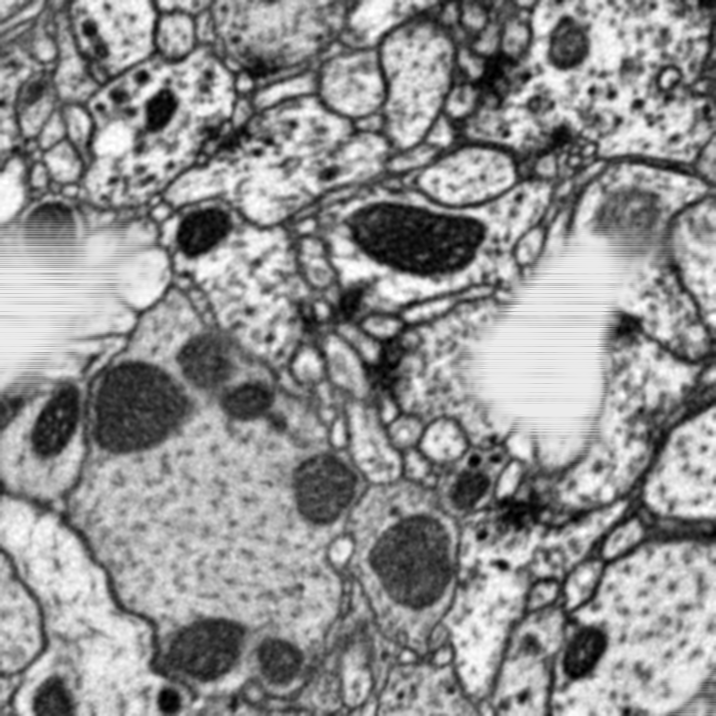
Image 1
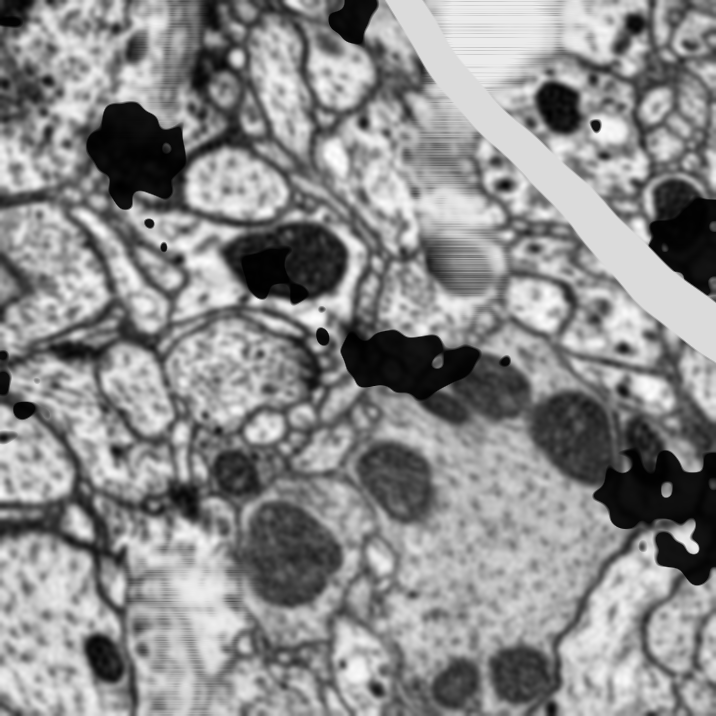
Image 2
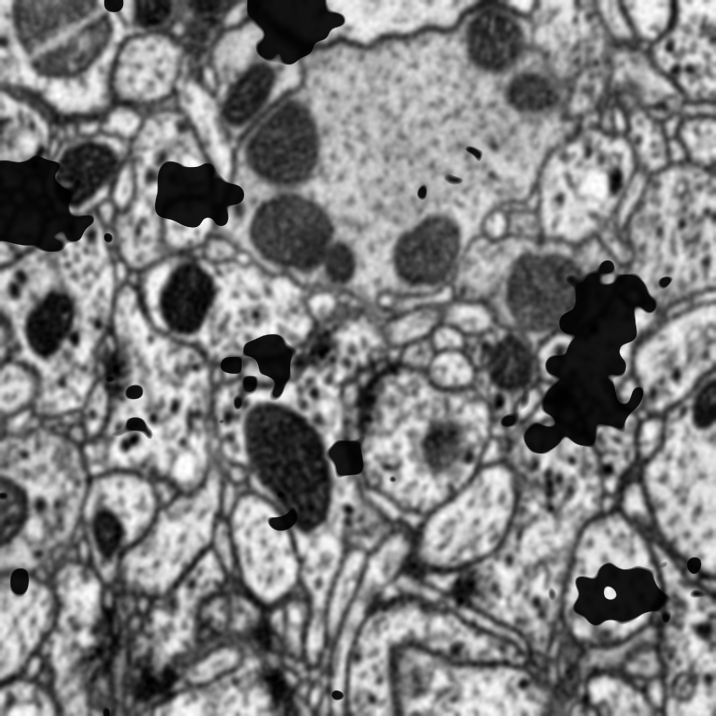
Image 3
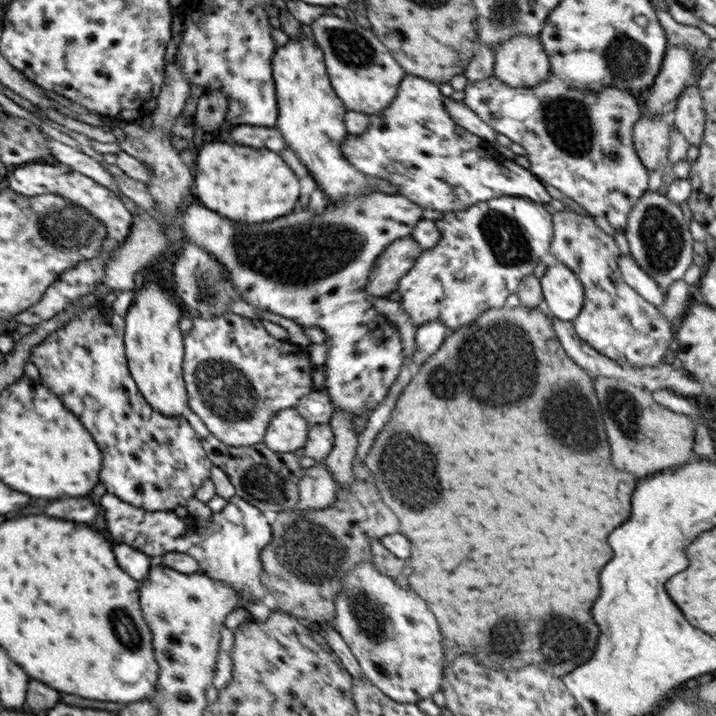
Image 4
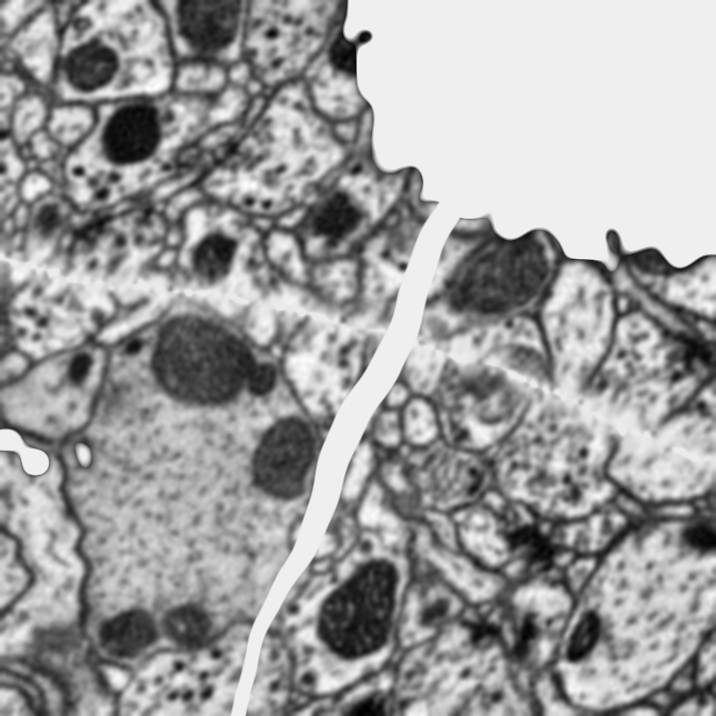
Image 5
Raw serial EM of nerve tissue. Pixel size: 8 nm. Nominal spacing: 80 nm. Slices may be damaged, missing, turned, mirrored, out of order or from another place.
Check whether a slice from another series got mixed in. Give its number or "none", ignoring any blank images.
none

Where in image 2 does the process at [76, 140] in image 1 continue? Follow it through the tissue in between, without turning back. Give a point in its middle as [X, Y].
[657, 103]

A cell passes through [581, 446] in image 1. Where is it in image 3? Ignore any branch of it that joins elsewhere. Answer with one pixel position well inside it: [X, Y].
[467, 527]

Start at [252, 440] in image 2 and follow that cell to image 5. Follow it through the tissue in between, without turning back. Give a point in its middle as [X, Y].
[420, 428]

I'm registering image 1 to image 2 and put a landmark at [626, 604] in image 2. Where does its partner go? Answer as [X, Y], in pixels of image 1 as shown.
[67, 590]

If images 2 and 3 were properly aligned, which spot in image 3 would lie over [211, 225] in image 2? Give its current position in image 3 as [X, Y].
[300, 555]

